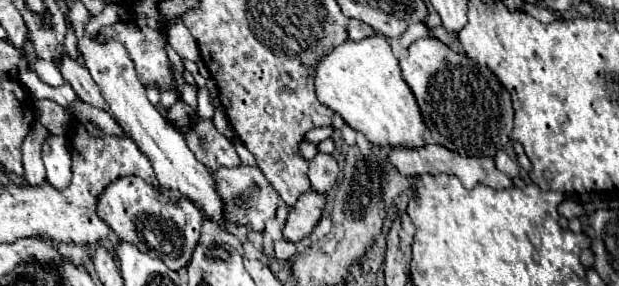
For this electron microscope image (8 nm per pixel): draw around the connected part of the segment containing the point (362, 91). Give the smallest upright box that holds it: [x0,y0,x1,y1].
[315,35,427,147]

